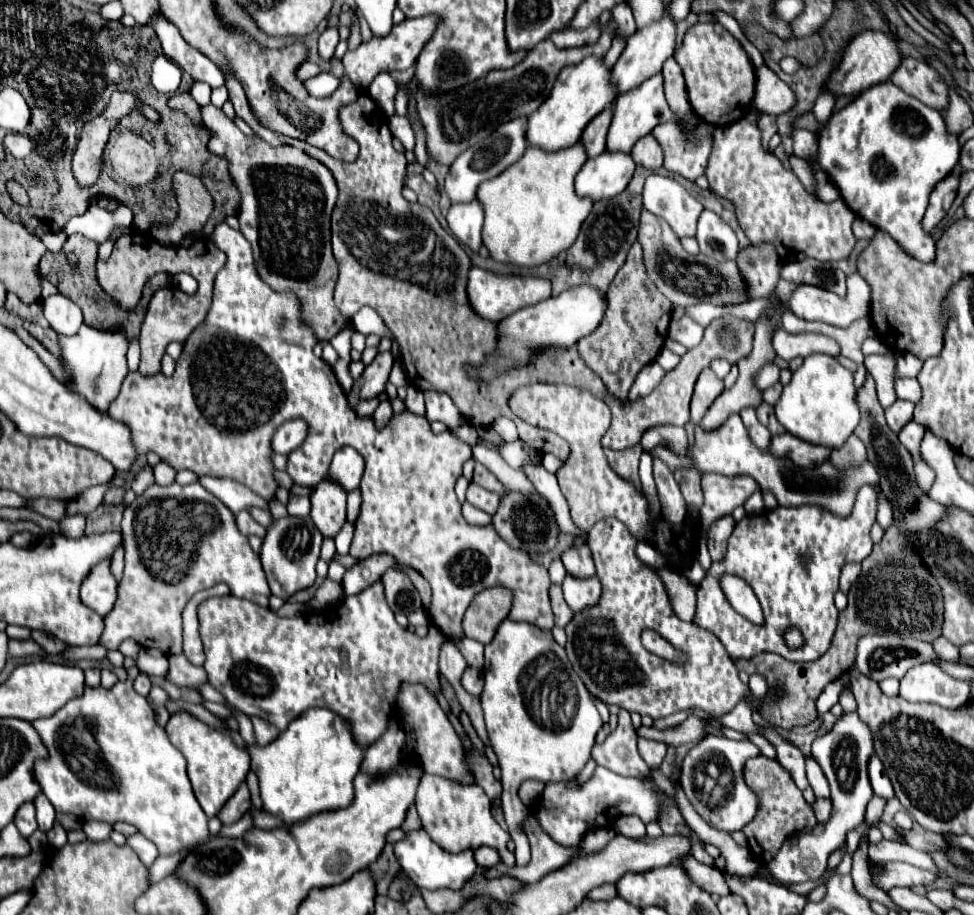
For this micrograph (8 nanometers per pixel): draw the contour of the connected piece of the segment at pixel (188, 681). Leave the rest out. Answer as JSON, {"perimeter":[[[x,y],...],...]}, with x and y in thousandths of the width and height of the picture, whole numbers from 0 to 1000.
{"perimeter":[[[188,715],[174,717],[174,732],[171,732],[169,741],[182,750],[192,750],[192,752],[204,752],[204,750],[213,748],[210,732],[194,726],[194,721]]]}

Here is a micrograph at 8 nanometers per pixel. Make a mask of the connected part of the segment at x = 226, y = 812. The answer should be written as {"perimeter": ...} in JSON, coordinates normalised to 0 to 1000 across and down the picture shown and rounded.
{"perimeter":[[[249,855],[249,857],[245,859],[245,863],[235,872],[235,877],[225,885],[223,894],[227,896],[229,903],[233,903],[233,901],[243,898],[243,896],[245,896],[245,894],[256,885],[256,883],[258,883],[256,863],[254,863],[254,857]]]}

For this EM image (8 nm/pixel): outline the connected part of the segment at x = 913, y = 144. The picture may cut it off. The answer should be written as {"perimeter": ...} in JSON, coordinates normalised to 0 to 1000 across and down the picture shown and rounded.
{"perimeter":[[[913,87],[886,98],[868,118],[855,122],[847,140],[843,142],[839,166],[841,184],[861,205],[861,212],[870,221],[870,225],[898,249],[911,251],[929,271],[929,275],[946,286],[956,286],[960,280],[960,262],[946,249],[954,210],[976,188],[983,173],[983,149],[976,149],[972,144],[966,125],[962,120],[954,120],[954,116],[941,111],[941,107],[929,103]]]}

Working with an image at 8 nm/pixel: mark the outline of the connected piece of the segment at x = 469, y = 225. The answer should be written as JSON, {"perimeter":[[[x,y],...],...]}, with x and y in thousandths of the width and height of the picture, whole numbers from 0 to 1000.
{"perimeter":[[[490,219],[482,223],[465,223],[459,232],[459,245],[471,267],[479,269],[484,275],[494,273],[496,230]]]}

